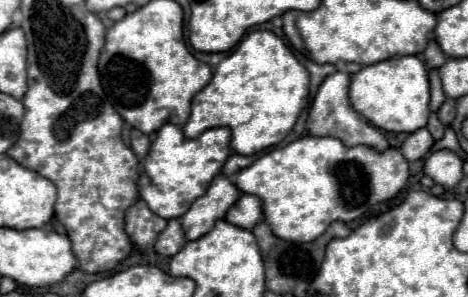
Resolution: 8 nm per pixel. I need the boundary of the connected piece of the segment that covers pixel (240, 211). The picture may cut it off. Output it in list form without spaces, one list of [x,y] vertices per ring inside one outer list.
[[[241,194],[241,198],[227,210],[225,220],[231,222],[231,224],[235,224],[235,226],[239,226],[239,228],[251,230],[257,222],[263,220],[261,202],[257,200],[257,196]]]

